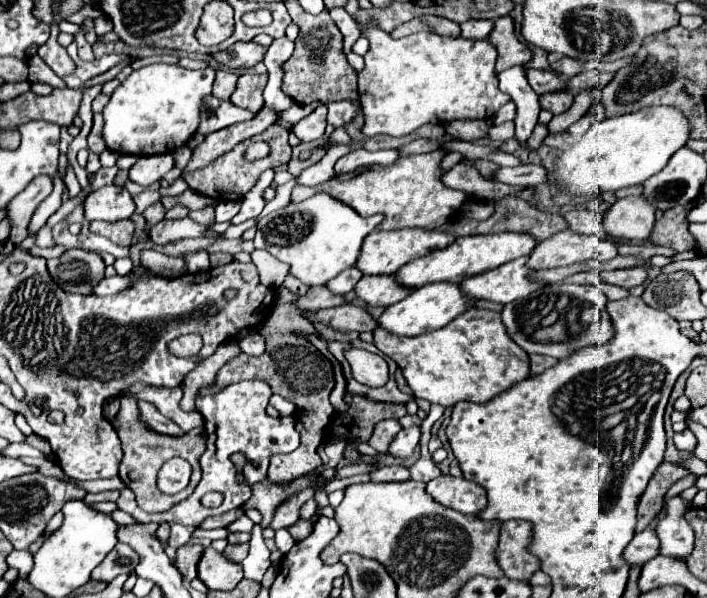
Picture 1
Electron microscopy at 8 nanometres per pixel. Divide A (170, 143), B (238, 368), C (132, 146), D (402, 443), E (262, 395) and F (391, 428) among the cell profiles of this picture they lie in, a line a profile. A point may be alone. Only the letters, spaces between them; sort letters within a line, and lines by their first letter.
A C
B
D
E
F

